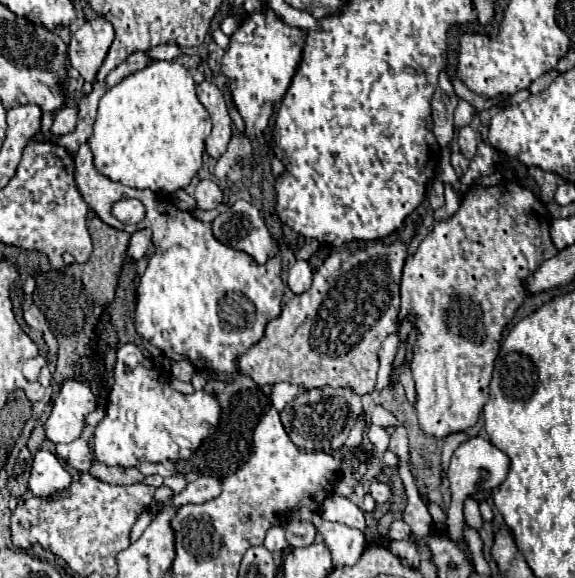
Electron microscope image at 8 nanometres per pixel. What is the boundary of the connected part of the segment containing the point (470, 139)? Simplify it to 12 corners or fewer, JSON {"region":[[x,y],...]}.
{"region":[[472,127],[460,129],[458,145],[464,157],[476,155],[478,141]]}

